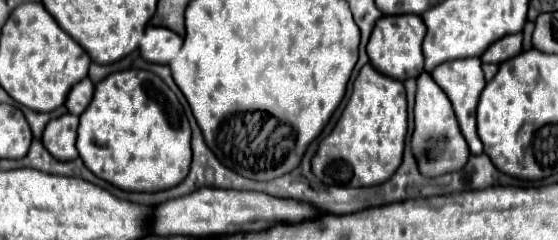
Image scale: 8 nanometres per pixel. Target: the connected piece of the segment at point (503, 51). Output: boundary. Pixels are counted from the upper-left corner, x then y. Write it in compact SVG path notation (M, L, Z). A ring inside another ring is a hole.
M511 34L511 36L501 38L491 48L487 48L487 52L481 56L481 60L483 62L495 62L495 64L505 62L521 52L521 40L523 40L521 34Z

